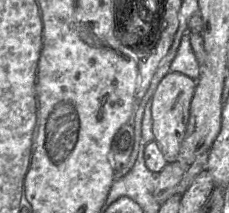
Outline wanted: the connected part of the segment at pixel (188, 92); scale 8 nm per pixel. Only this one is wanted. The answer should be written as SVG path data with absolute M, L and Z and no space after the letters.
M169 72L158 84L152 97L151 115L155 141L167 162L177 160L189 120L190 103L196 89L196 81L179 72Z

